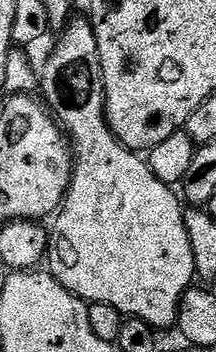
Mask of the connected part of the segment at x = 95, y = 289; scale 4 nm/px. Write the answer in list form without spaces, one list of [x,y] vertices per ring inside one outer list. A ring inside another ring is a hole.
[[[71,16],[57,37],[50,58],[42,67],[40,65],[40,94],[45,108],[56,118],[72,146],[74,176],[53,218],[54,226],[48,229],[48,272],[81,301],[90,305],[108,303],[108,307],[116,307],[123,318],[140,319],[155,331],[173,330],[178,323],[180,299],[196,281],[183,202],[171,186],[156,179],[145,156],[118,142],[106,122],[106,85],[102,82],[96,31],[89,18]]]

